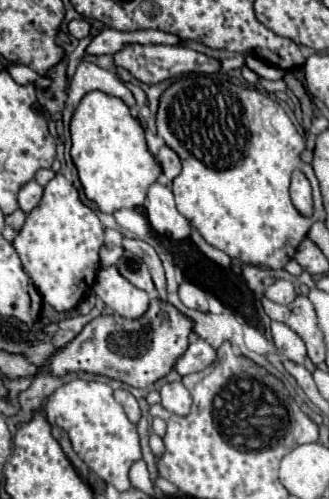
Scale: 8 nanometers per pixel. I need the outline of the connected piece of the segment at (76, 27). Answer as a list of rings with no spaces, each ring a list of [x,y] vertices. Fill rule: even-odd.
[[[77,19],[77,21],[71,21],[69,23],[69,33],[77,39],[83,39],[91,33],[91,25],[85,21],[85,19]]]

